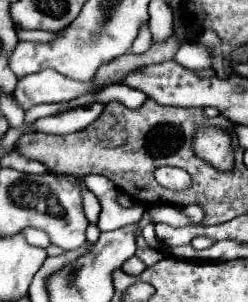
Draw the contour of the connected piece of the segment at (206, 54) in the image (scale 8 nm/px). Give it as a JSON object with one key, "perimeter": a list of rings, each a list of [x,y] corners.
{"perimeter":[[[187,41],[185,45],[181,45],[173,59],[193,71],[213,69],[213,51],[199,41]]]}

